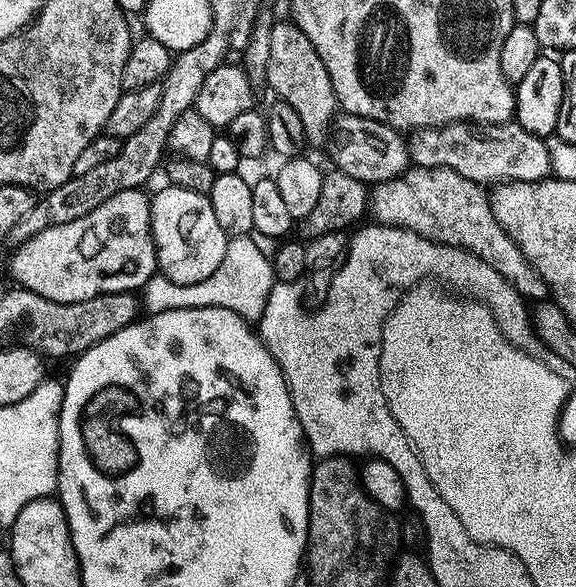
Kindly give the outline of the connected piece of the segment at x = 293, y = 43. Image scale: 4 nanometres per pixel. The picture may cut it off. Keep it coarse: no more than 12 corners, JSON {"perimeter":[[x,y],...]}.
{"perimeter":[[273,20],[266,85],[309,142],[338,113],[326,63],[291,20]]}

